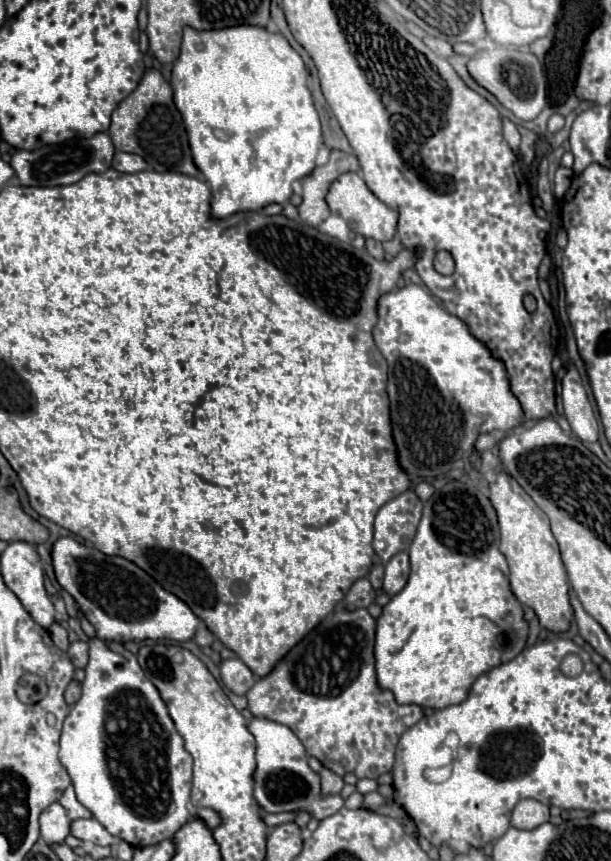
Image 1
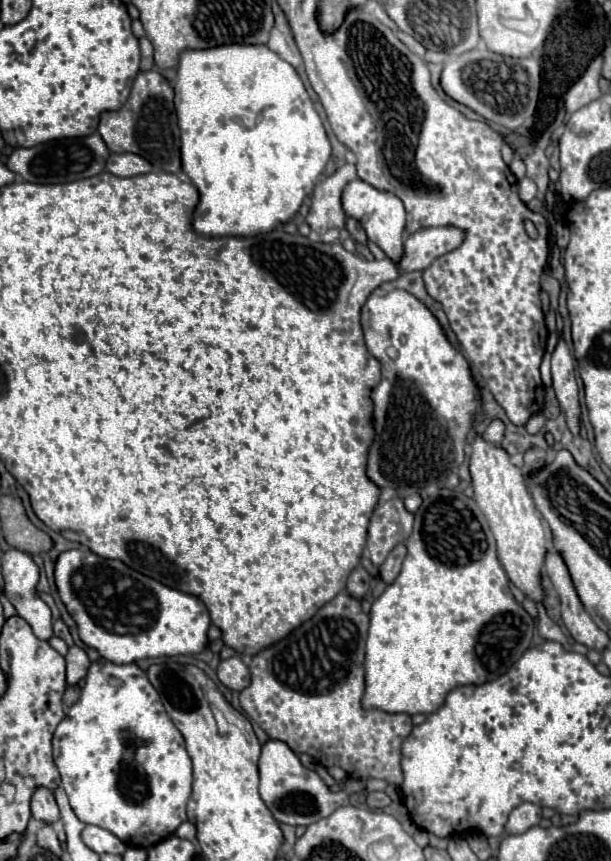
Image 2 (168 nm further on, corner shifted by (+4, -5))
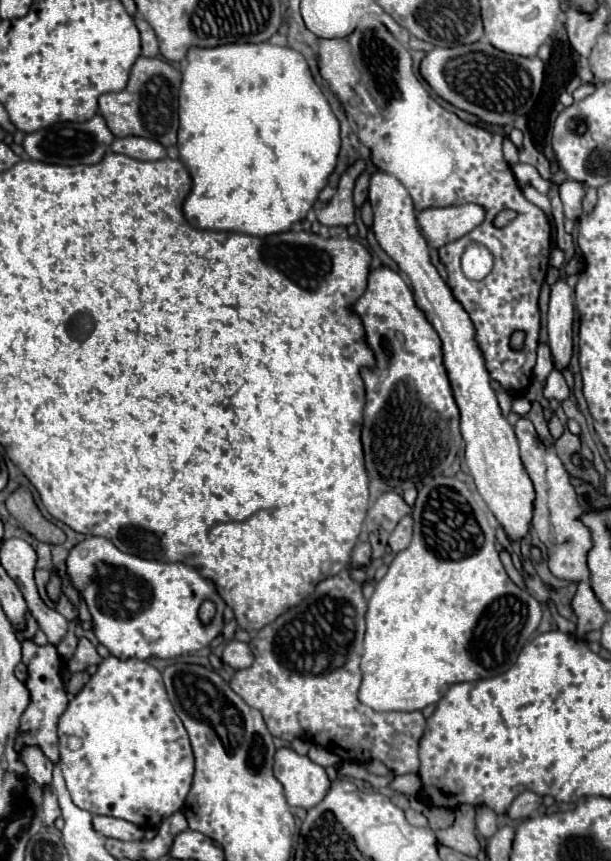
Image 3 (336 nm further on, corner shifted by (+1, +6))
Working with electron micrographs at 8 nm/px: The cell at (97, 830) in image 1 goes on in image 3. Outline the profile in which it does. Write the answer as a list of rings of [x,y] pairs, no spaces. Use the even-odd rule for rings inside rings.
[[[97,815],[97,817],[93,817],[93,827],[103,837],[111,837],[111,839],[119,839],[119,841],[139,841],[139,839],[143,839],[143,829],[139,829],[137,825],[133,825],[129,821],[115,819],[115,817]]]

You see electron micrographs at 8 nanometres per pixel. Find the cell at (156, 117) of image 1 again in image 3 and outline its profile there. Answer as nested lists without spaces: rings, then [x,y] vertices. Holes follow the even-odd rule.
[[[139,57],[131,69],[127,87],[119,93],[105,93],[99,97],[99,115],[107,121],[107,127],[111,129],[111,133],[115,137],[135,135],[135,137],[153,139],[153,141],[161,143],[163,147],[173,147],[173,145],[177,145],[177,129],[179,129],[179,117],[177,117],[179,85],[181,85],[181,73],[173,65],[165,63],[159,57],[155,57],[155,59]]]

